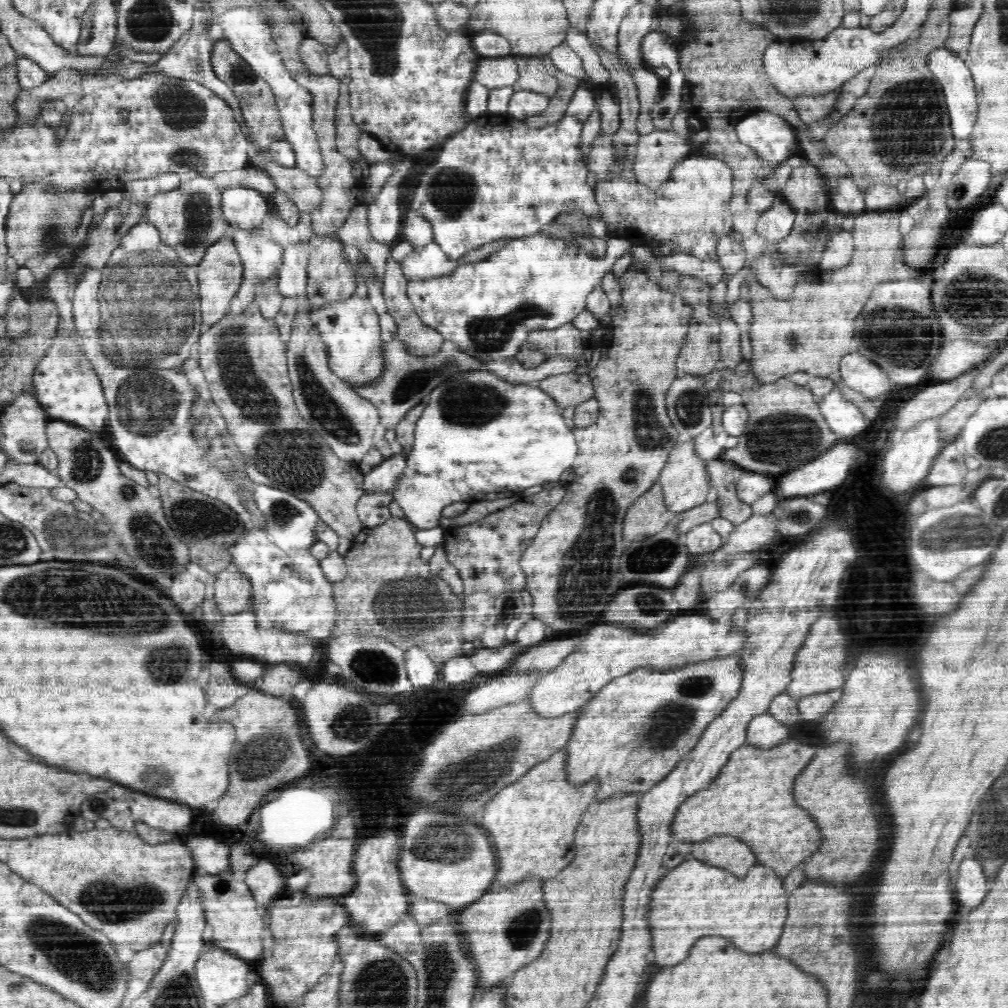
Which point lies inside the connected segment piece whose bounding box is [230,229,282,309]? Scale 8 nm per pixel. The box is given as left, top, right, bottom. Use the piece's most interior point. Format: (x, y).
(260, 256)

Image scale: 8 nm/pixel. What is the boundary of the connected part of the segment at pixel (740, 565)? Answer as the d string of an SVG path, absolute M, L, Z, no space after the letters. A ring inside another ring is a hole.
M721 547L716 550L702 575L704 598L712 590L722 590L730 586L744 571L762 564L758 552L754 550L754 552L740 552L740 554L727 556L727 553L724 555Z

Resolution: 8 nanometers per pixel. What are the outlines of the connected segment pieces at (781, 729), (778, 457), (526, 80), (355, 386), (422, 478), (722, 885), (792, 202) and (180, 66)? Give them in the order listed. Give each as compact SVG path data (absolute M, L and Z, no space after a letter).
M768 710L754 716L749 722L747 744L757 747L773 747L784 741L788 733L788 725L784 725Z
M744 359L736 367L718 365L714 372L722 377L724 390L740 395L741 405L749 415L746 429L737 437L737 445L723 451L723 460L745 470L780 474L814 460L836 442L836 433L824 419L816 398L804 386L792 382L790 377L762 383L752 371L751 360Z
M539 55L515 56L519 68L516 89L529 90L546 95L549 99L556 96L559 80L546 71L546 66Z
M366 299L337 302L321 309L312 309L316 322L327 346L328 367L332 374L354 392L372 390L384 378L386 372L385 344L381 335L379 315Z
M466 374L465 377L458 377L455 381L446 382L434 391L424 402L424 407L420 419L417 421L413 434L413 445L407 453L406 464L403 472L394 478L393 496L395 505L400 505L405 512L405 517L409 519L418 529L428 529L437 526L438 518L442 514L442 510L453 502L477 503L480 501L496 501L502 498L516 497L512 494L523 492L526 488L550 482L550 480L559 480L567 468L572 467L576 456L578 456L577 437L574 436L574 430L570 430L570 426L566 424L562 412L564 406L554 399L552 395L542 391L538 384L526 384L520 386L506 386L504 382L499 382L498 378L490 374Z
M688 857L668 876L661 880L660 888L654 894L658 898L653 906L654 914L654 950L658 954L660 966L674 966L688 958L688 952L702 936L726 934L734 938L742 950L754 952L770 951L778 946L789 913L790 893L785 889L785 877L777 873L772 866L756 863L748 868L745 875L734 874L722 866L712 866L709 863Z
M800 153L800 155L803 156L804 162L802 163L801 166L792 168L792 170L790 172L790 178L788 178L788 182L786 182L786 188L783 190L782 195L781 195L781 199L785 202L788 202L789 205L794 208L794 210L796 210L796 209L802 210L802 208L806 208L806 204L808 204L808 202L810 202L810 198L812 198L812 194L814 194L814 190L816 190L816 186L818 186L818 174L819 174L818 166L814 165L813 162L810 161L810 159L804 157L804 155L802 153Z
M197 8L197 16L194 19L193 25L190 28L186 28L186 32L182 32L182 36L179 36L175 45L153 66L160 66L161 70L164 70L166 74L172 74L176 78L188 78L210 87L216 94L225 98L226 102L236 110L237 121L242 123L243 118L238 110L238 101L234 100L234 93L231 92L230 86L216 76L212 64L211 58L214 47L220 41L220 39L212 38L212 32L210 32L212 25L213 22L211 20L202 20L201 9Z

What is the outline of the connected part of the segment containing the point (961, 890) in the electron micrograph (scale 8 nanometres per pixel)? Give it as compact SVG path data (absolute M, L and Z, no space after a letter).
M964 858L956 878L956 898L968 906L980 906L990 890L990 880L978 858Z

